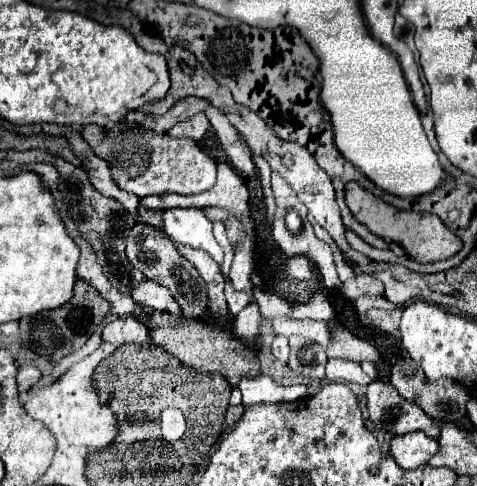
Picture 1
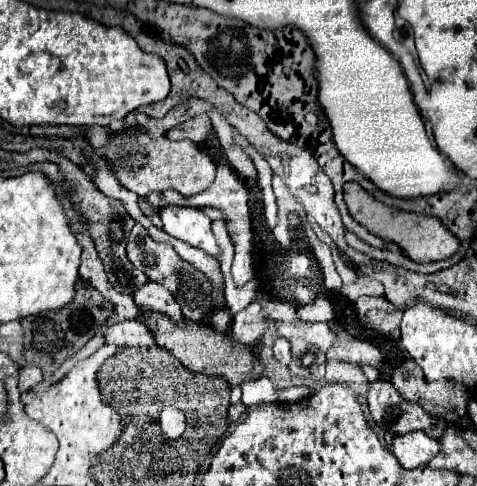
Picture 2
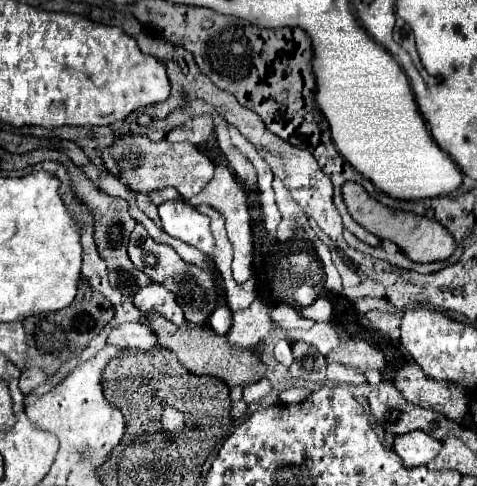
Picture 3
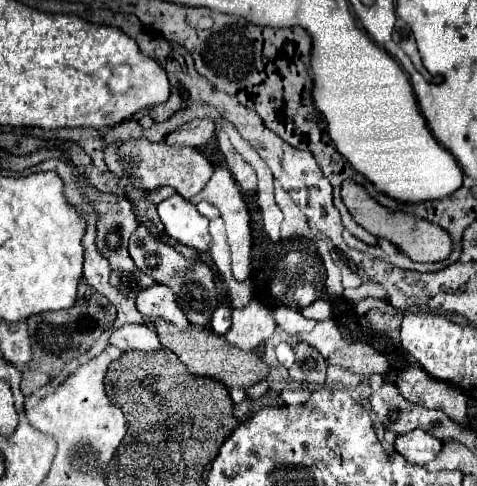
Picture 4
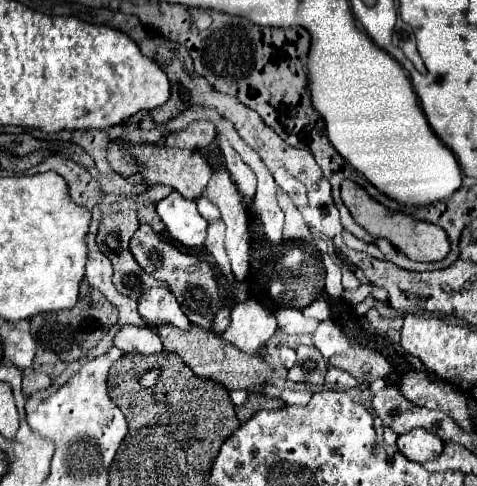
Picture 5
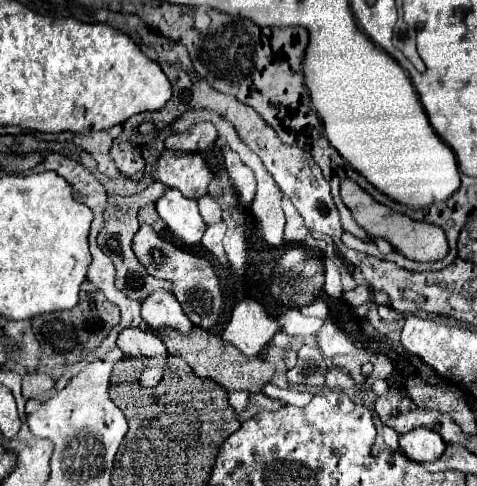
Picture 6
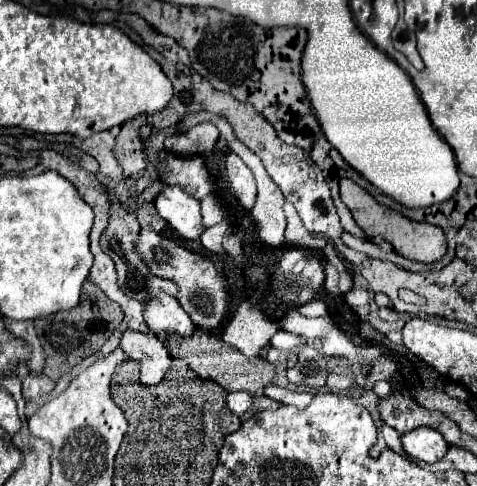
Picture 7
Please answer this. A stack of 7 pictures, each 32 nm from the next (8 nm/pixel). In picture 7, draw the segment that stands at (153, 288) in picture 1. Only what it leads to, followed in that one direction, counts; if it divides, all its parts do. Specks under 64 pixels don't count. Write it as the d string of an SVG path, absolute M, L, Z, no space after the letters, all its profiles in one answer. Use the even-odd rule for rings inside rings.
M156 294L144 310L144 320L156 336L166 340L168 334L176 336L192 336L196 330L194 322L188 318L188 314L182 310L180 302L168 294Z

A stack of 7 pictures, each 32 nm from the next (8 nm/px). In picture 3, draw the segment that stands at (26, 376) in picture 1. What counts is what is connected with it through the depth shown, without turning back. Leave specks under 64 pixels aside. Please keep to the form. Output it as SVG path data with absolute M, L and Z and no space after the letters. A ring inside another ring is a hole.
M26 368L26 370L22 370L22 376L20 376L20 390L22 390L22 394L30 394L44 380L46 380L46 374L40 372L40 368Z

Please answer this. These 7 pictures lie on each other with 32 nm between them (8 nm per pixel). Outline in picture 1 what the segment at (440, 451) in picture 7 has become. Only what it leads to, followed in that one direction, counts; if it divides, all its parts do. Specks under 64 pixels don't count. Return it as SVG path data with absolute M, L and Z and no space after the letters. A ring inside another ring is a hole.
M424 432L394 436L390 442L390 454L398 462L398 466L406 470L414 470L422 464L428 464L428 460L438 452L438 448L438 440L426 436Z

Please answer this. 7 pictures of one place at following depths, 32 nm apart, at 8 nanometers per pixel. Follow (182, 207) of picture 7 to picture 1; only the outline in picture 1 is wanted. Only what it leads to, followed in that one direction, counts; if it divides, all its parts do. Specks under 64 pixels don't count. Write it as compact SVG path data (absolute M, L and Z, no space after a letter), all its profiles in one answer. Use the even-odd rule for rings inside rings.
M168 208L162 212L164 232L178 240L180 244L188 244L192 248L206 250L218 264L222 264L222 248L214 240L212 222L198 208Z

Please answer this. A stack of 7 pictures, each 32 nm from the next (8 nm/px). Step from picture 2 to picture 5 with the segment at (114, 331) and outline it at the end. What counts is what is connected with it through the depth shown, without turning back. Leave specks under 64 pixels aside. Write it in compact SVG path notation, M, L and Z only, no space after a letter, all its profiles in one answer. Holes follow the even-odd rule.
M126 326L120 328L120 332L114 338L114 346L118 346L122 352L134 352L134 354L162 354L164 346L160 342L158 332L152 326L140 328L140 326Z

